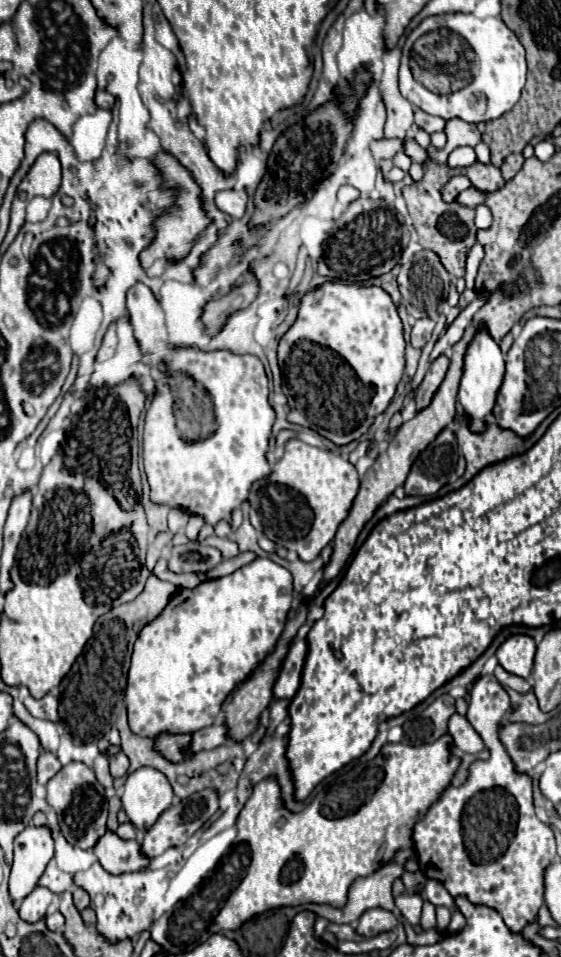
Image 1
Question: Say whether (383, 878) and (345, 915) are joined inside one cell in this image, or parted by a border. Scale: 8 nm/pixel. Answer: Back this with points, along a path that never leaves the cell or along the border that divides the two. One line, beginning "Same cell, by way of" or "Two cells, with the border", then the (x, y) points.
Same cell, by way of (355, 904)

